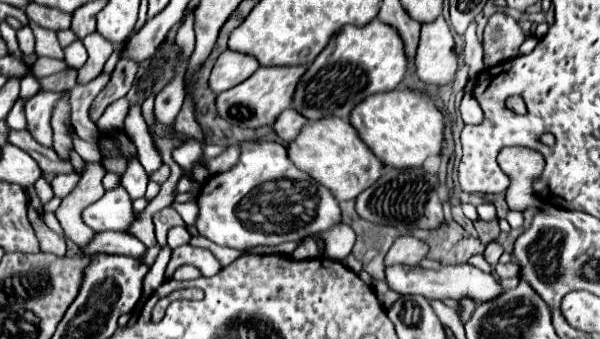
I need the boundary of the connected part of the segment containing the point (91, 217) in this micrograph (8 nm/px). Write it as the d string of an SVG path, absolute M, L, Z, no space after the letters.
M124 187L106 191L102 199L82 211L82 219L94 231L126 231L134 221L134 209Z

